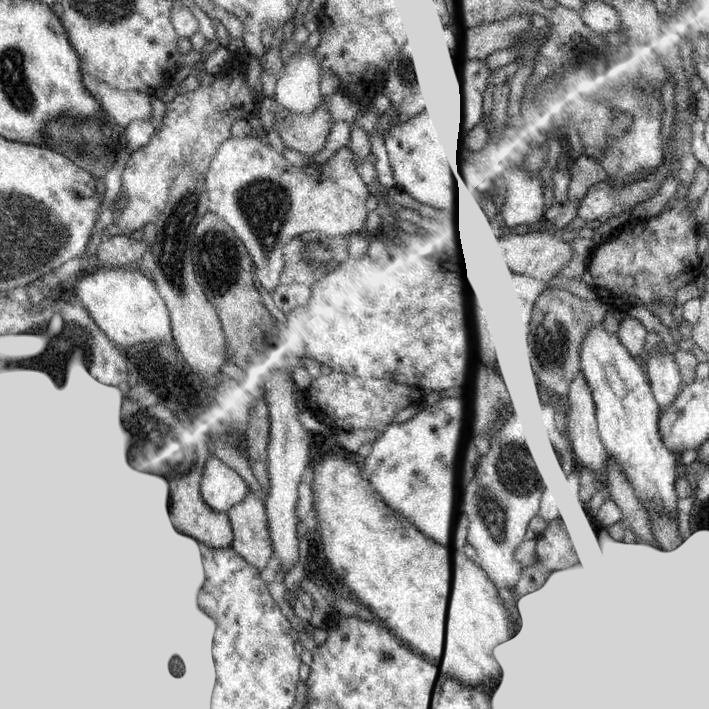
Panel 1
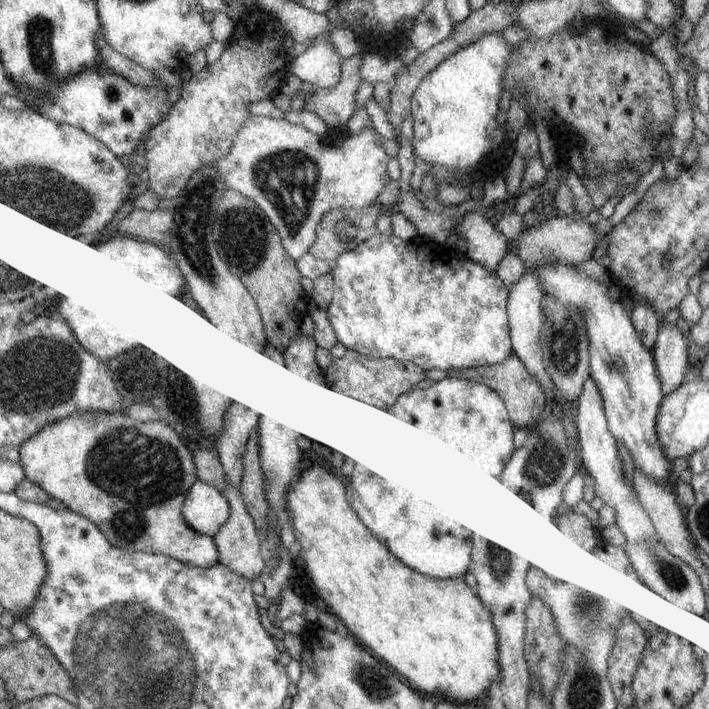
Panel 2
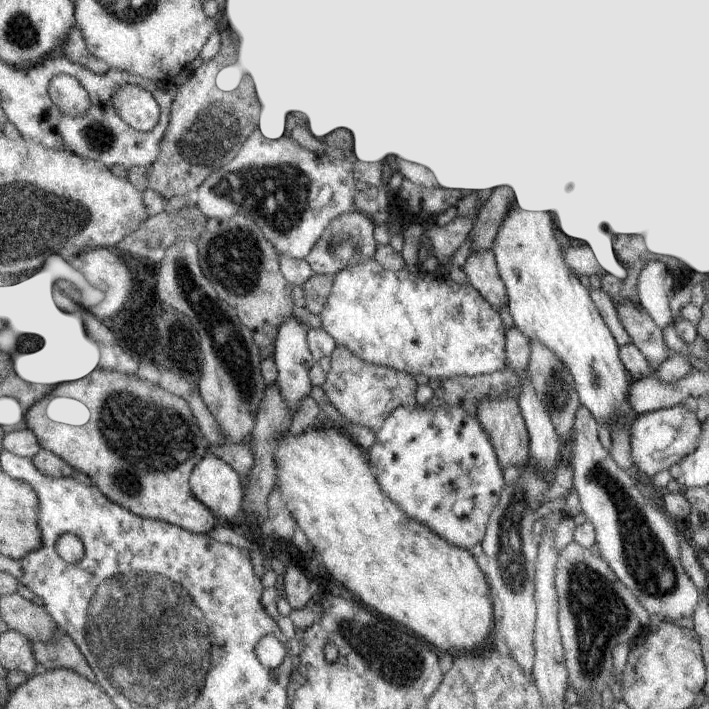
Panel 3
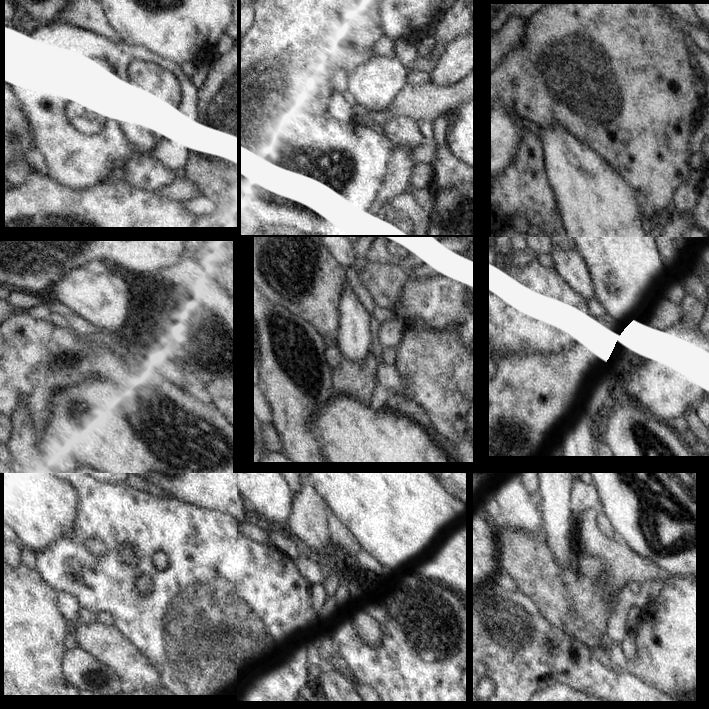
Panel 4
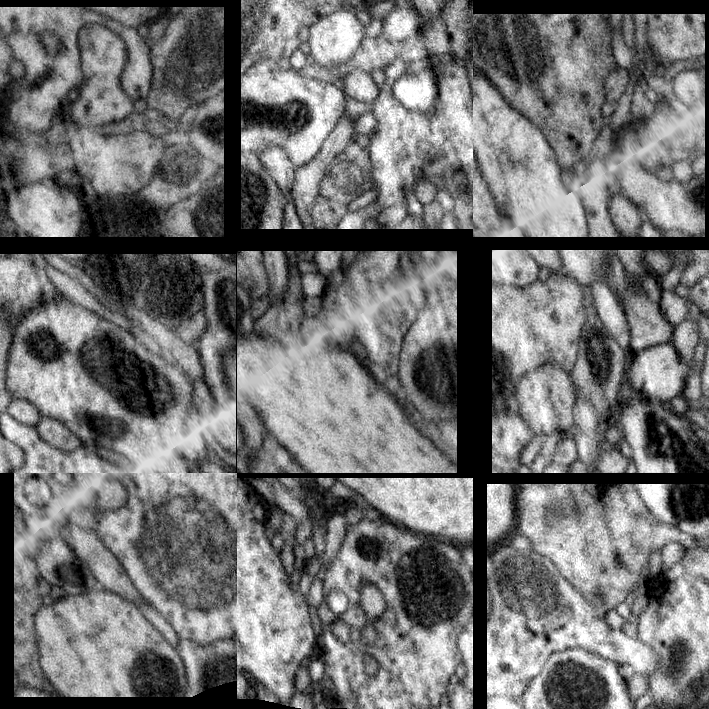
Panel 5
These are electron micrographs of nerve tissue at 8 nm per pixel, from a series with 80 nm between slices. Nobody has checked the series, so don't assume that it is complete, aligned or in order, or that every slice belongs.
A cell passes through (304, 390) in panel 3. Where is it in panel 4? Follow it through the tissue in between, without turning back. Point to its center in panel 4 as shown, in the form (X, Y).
(353, 342)

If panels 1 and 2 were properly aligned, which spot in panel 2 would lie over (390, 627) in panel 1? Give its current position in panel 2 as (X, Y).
(373, 653)

